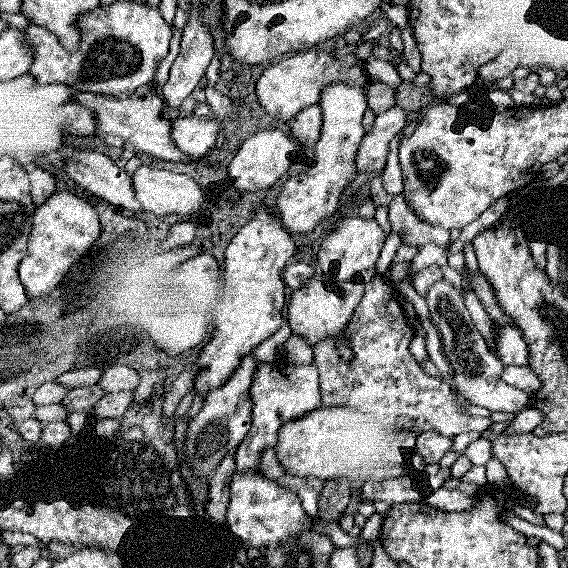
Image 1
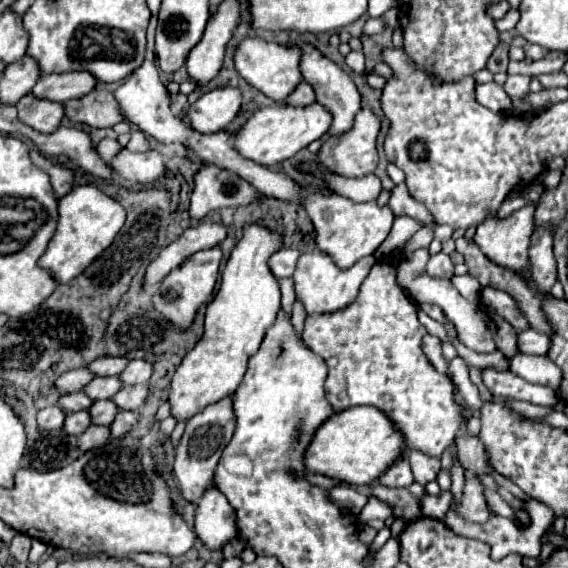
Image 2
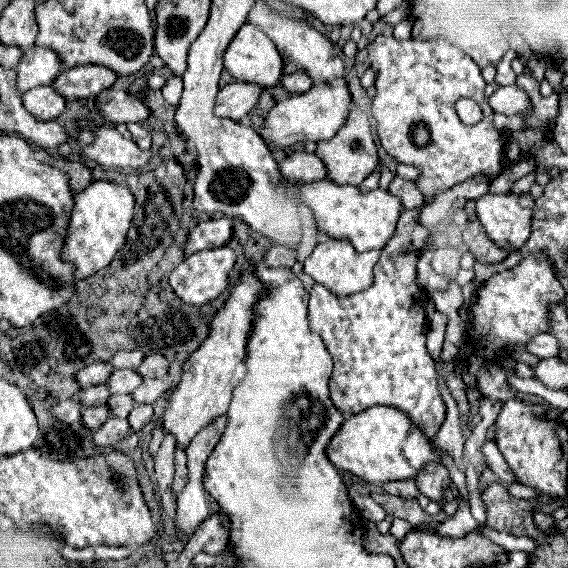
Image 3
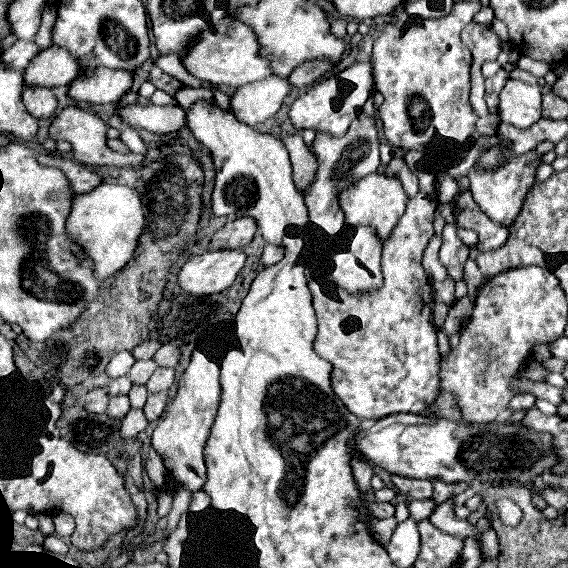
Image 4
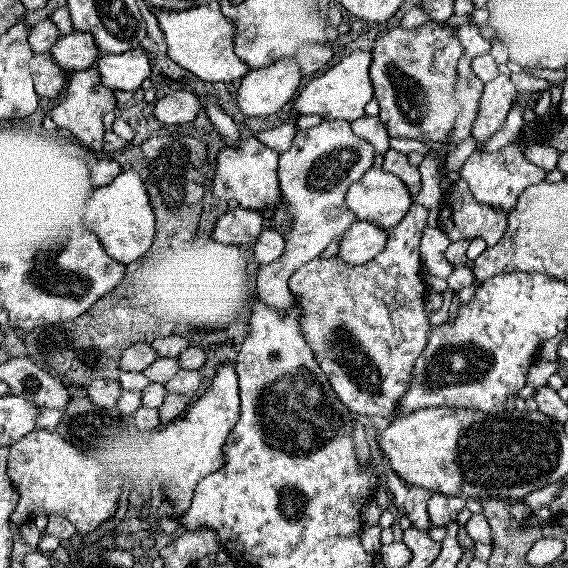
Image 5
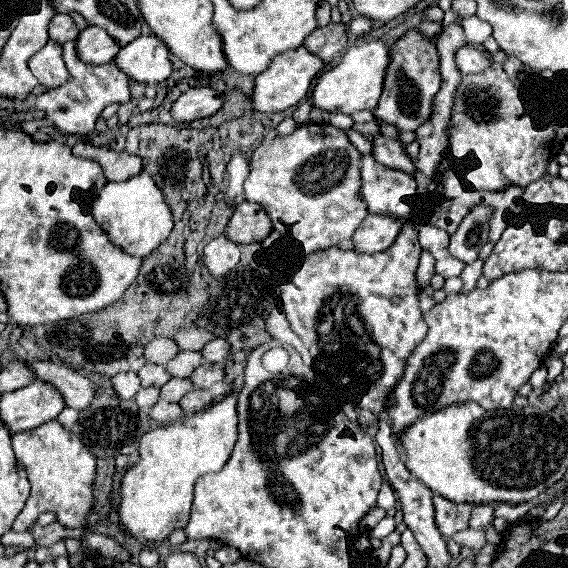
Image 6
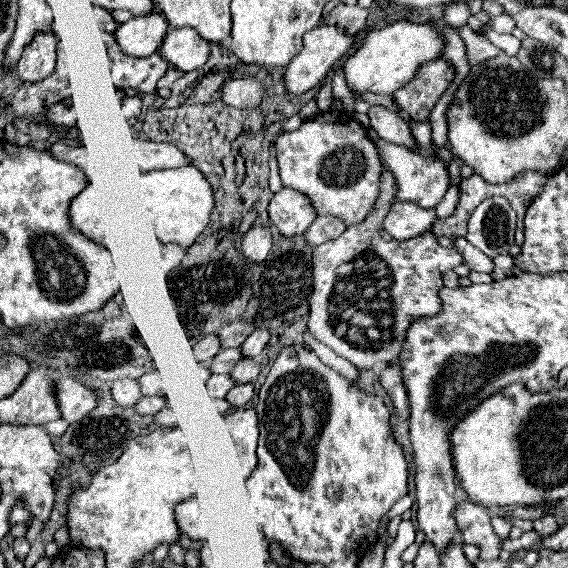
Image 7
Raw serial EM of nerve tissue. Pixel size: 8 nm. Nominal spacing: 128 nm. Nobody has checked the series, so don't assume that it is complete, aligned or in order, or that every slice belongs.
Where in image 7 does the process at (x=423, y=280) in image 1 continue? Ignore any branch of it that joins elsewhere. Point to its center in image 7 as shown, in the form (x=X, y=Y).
(x=491, y=230)

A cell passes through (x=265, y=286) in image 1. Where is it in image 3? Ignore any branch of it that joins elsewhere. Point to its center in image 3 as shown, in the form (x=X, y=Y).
(x=205, y=392)

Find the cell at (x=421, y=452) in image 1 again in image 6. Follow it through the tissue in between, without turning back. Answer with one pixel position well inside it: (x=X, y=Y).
(x=450, y=517)

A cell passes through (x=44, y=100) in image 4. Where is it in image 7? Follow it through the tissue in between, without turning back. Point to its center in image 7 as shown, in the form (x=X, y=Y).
(x=38, y=61)

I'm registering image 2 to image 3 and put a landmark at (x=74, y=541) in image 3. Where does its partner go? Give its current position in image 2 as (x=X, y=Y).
(x=74, y=541)

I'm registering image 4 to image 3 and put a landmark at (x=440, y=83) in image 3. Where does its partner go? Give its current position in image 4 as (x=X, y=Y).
(x=441, y=80)

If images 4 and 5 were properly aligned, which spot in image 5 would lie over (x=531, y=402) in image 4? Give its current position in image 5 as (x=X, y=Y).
(x=522, y=401)

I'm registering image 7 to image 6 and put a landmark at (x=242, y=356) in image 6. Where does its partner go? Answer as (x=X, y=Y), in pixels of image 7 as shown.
(x=262, y=352)

